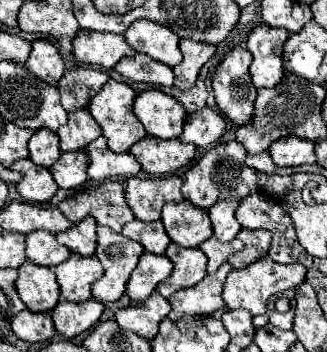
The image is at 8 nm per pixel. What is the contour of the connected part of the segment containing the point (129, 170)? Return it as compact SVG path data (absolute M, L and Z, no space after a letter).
M98 137L86 147L88 153L88 177L92 181L106 181L106 179L128 179L136 177L140 165L136 163L132 153L112 153L106 145L104 137Z

